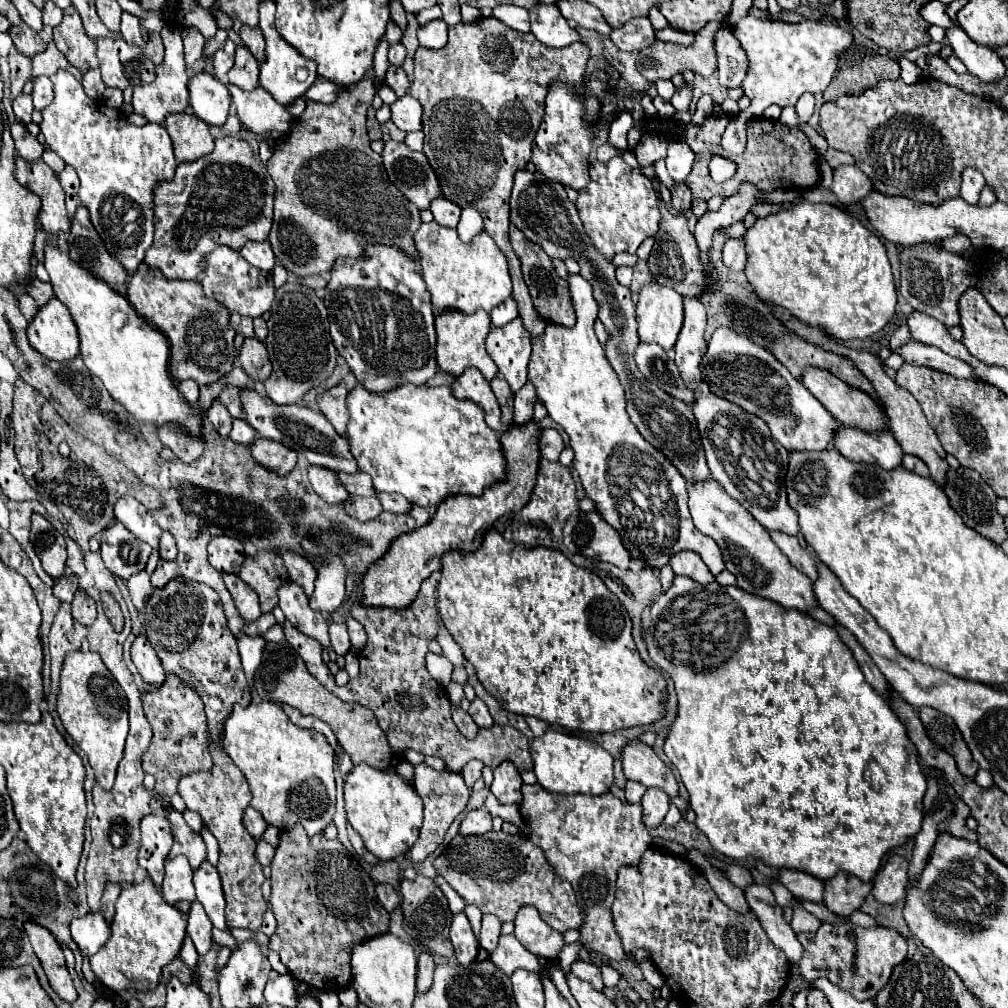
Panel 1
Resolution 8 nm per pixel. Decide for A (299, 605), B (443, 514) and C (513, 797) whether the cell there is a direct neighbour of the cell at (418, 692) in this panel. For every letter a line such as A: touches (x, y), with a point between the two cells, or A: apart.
A: touches (306, 636)
B: touches (396, 607)
C: touches (512, 764)

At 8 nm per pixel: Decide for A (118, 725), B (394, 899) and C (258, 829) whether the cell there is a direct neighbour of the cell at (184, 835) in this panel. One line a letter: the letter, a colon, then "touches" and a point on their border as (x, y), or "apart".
A: apart
B: apart
C: apart

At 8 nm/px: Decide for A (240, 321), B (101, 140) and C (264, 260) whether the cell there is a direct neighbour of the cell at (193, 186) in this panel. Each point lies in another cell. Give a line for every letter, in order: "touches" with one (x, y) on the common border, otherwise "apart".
A: apart
B: touches (152, 208)
C: touches (252, 240)

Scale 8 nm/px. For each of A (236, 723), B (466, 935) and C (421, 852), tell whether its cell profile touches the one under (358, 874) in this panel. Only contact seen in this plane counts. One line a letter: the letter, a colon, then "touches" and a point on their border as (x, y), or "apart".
A: touches (303, 827)
B: apart
C: apart

